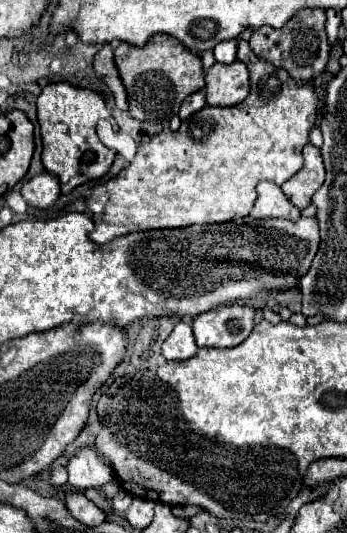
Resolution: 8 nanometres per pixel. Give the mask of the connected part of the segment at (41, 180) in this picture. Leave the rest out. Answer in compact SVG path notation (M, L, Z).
M44 172L22 186L22 196L30 206L46 210L60 198L60 184L54 176Z

